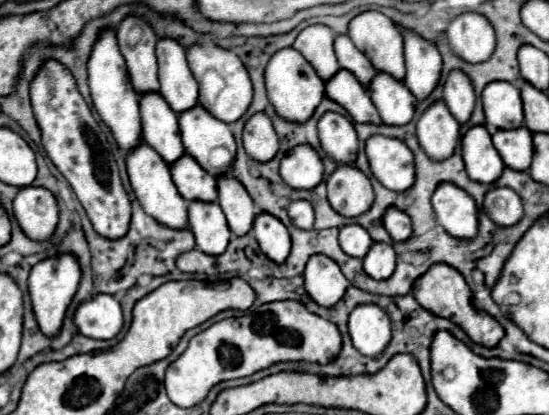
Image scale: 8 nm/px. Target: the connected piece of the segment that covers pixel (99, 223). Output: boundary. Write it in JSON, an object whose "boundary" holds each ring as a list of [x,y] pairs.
{"boundary":[[[46,59],[30,81],[30,103],[48,157],[72,185],[94,229],[108,239],[120,239],[120,235],[128,231],[130,199],[122,187],[106,135],[80,95],[72,71],[56,59]]]}

